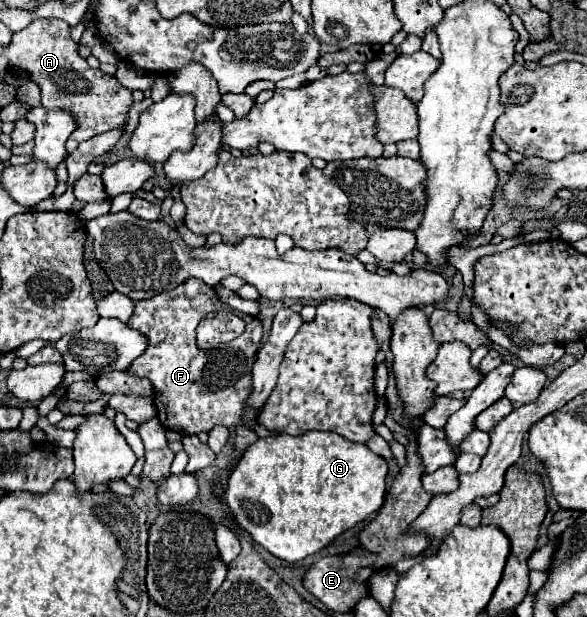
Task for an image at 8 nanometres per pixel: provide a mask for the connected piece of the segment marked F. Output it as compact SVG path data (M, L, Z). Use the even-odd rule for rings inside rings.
M188 279L186 283L178 285L172 291L164 291L160 295L154 295L152 299L136 301L136 309L134 309L134 315L128 321L128 327L136 329L136 331L142 331L148 337L148 349L144 351L144 355L140 355L132 363L132 367L128 371L138 375L138 377L150 379L150 383L154 385L154 405L156 405L156 411L158 411L158 419L170 431L176 431L176 433L182 433L182 435L198 435L202 431L208 433L216 425L240 427L240 423L242 423L240 415L244 415L244 403L248 403L248 391L252 391L252 365L254 365L256 353L260 349L262 323L260 323L258 317L238 313L246 321L246 331L230 343L224 343L224 345L220 345L216 349L210 349L210 351L202 351L202 349L196 347L198 321L206 313L220 311L220 309L238 313L218 299L214 287L208 287L200 279Z

